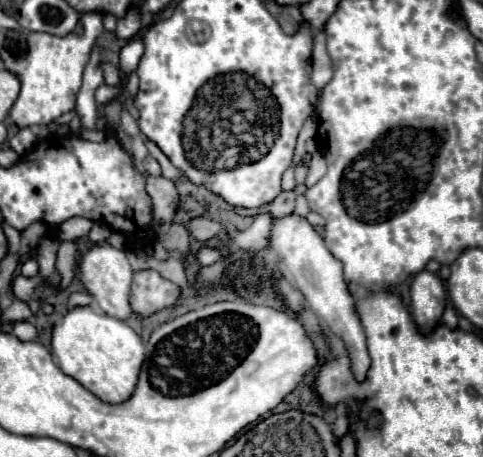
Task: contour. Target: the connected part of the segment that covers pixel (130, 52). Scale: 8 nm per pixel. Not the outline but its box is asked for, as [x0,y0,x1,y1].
[119,39,145,73]

